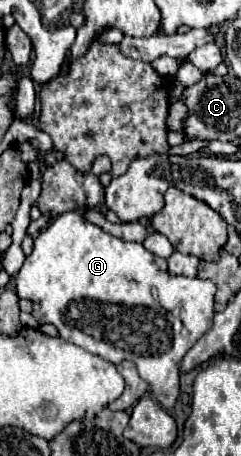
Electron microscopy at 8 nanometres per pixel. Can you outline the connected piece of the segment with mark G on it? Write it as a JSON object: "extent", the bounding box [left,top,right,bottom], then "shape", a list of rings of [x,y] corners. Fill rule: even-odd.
{"extent":[16,211,216,409],"shape":[[[68,211],[58,215],[34,239],[34,251],[16,275],[16,293],[34,305],[34,319],[54,325],[64,341],[72,341],[114,365],[122,359],[134,361],[140,377],[150,385],[152,395],[162,407],[170,409],[180,395],[180,361],[212,325],[216,287],[208,279],[170,277],[166,261],[144,249],[142,243],[126,243],[112,237],[98,225],[86,221],[80,211]],[[158,301],[176,301],[176,309],[164,309]]]}

